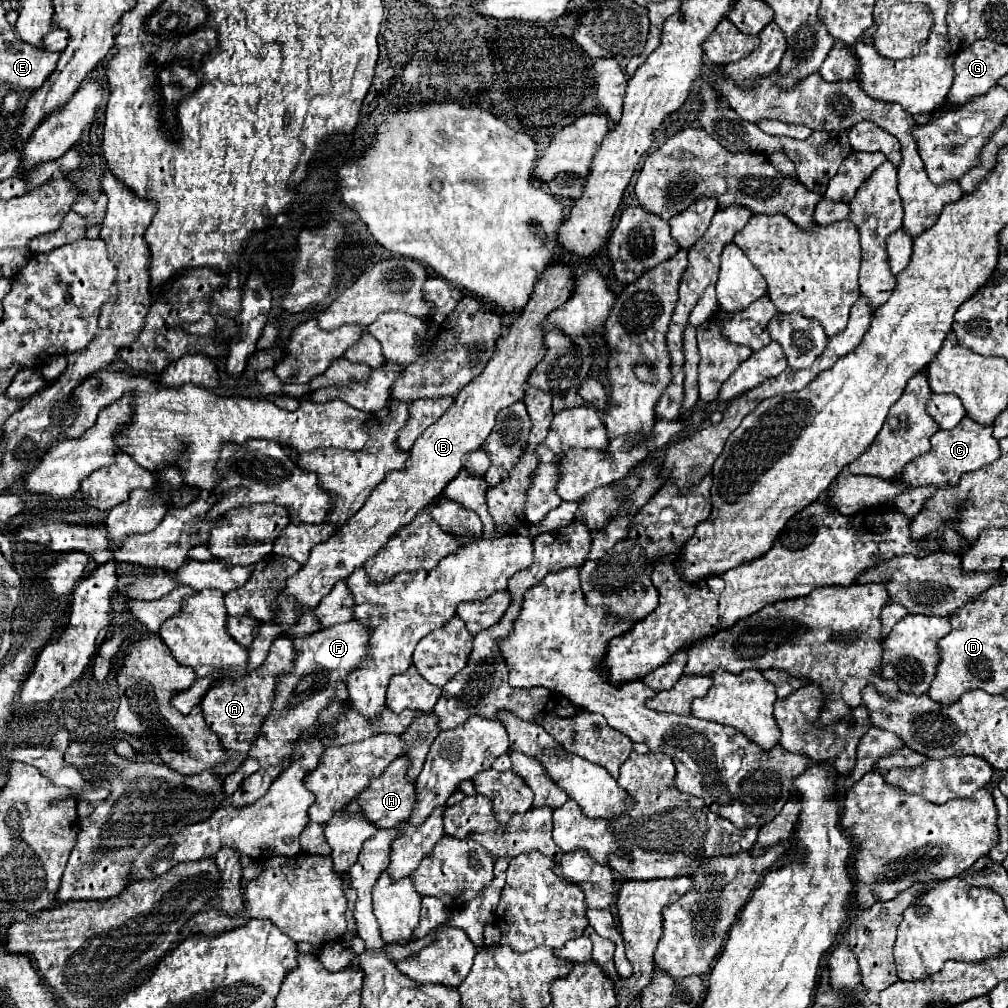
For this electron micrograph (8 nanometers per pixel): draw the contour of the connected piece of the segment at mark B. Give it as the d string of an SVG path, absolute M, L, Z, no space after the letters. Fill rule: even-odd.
M564 264L550 266L538 278L524 312L516 318L510 332L498 340L496 354L486 364L484 372L458 392L456 402L446 410L446 414L436 424L432 424L430 428L426 428L424 434L418 436L418 440L410 450L412 458L406 464L406 470L386 474L384 482L376 486L376 490L364 502L364 506L334 536L330 536L330 540L314 546L308 562L300 568L300 572L286 580L286 586L278 600L280 602L280 612L276 616L278 626L262 622L250 646L248 670L254 670L262 664L272 640L282 636L296 622L302 610L316 608L322 596L326 596L338 580L348 578L370 556L374 556L388 542L388 538L396 534L400 526L408 524L422 508L426 508L446 488L450 478L454 478L460 472L466 454L478 450L484 444L484 440L494 428L496 414L502 408L508 408L510 404L522 400L524 382L530 370L544 356L544 342L542 342L544 332L538 326L548 316L548 312L556 310L568 300L572 286L574 286L574 274Z

